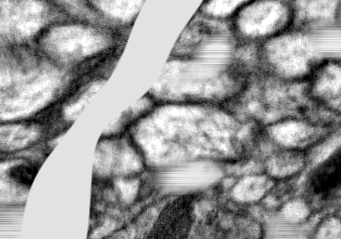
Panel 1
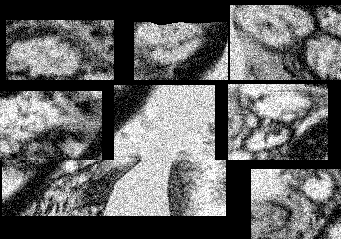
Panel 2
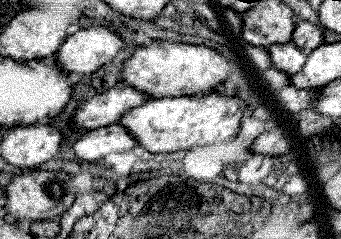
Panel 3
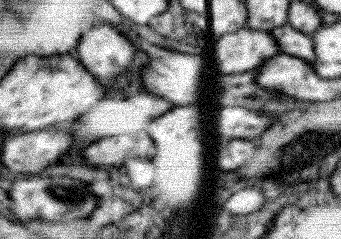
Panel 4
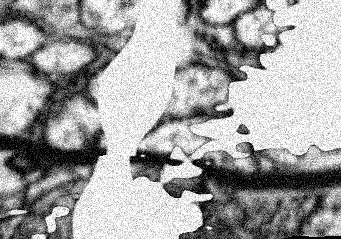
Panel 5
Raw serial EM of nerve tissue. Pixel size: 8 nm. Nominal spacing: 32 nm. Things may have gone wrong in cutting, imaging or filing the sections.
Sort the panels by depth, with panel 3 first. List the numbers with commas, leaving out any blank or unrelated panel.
3, 4, 1, 5, 2

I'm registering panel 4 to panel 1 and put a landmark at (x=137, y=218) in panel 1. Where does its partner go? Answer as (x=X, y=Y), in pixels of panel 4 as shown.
(x=154, y=202)

